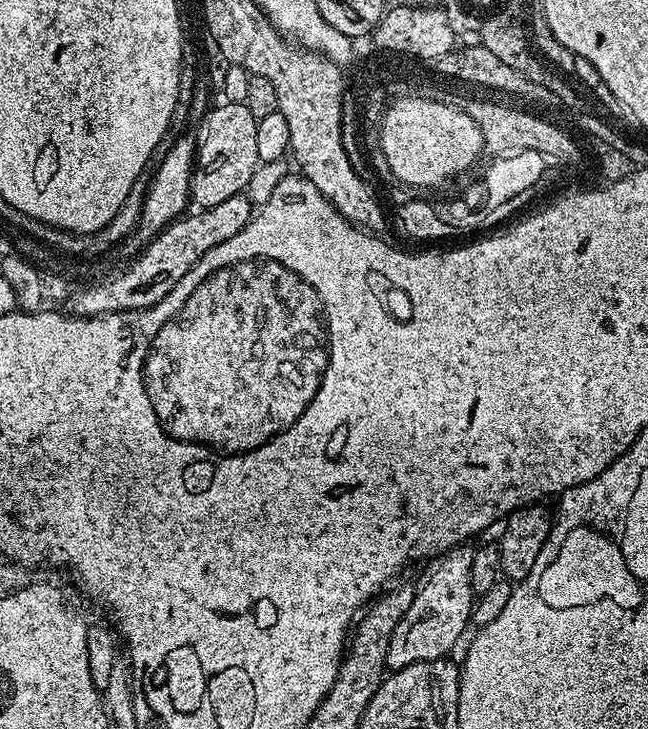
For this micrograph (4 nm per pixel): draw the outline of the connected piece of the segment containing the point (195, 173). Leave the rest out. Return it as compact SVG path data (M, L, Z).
M220 102L217 108L212 108L204 116L200 124L200 132L196 136L196 158L192 170L192 190L190 200L200 208L218 206L218 202L226 202L226 198L239 196L247 189L254 170L260 164L258 158L258 126L254 114L245 104L229 104Z

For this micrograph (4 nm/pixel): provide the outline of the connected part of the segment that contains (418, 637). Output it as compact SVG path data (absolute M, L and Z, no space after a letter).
M471 543L460 544L457 548L445 552L435 561L436 569L424 580L424 585L416 588L414 602L410 602L410 610L402 614L398 626L394 626L394 634L390 634L390 646L386 648L385 669L395 670L414 666L427 660L442 660L449 655L448 651L460 640L460 635L470 627L474 605L474 593L470 582L470 566L474 562L476 548Z

